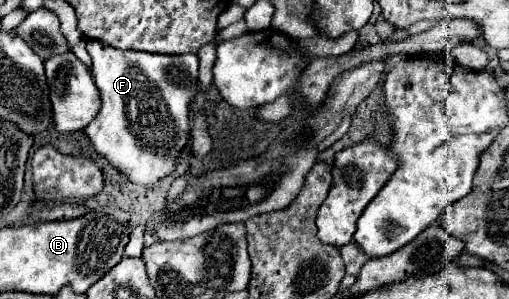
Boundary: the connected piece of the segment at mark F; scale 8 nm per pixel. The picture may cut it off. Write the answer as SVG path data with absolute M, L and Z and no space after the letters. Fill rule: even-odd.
M90 39L86 43L86 49L92 57L92 77L102 101L98 115L84 129L94 149L134 183L150 185L170 175L174 167L174 157L180 153L188 139L188 105L196 93L198 55L158 55L146 51L130 51L112 47L96 39Z

